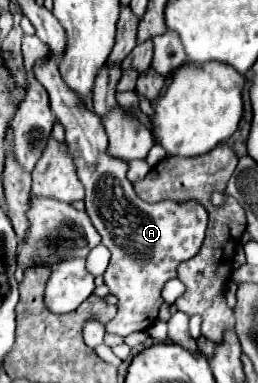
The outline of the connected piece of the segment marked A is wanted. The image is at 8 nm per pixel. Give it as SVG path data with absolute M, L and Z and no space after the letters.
M44 60L34 66L38 82L48 90L49 104L56 118L65 129L65 141L74 156L78 168L78 178L86 188L86 214L90 216L94 228L102 236L102 244L112 252L110 264L104 272L104 284L110 294L118 298L118 312L106 324L106 332L128 336L136 330L148 330L162 306L162 288L170 278L176 278L176 268L180 262L190 260L202 246L206 232L206 208L198 202L174 202L164 200L158 204L142 202L132 182L126 178L128 164L124 160L114 160L106 152L108 136L100 124L100 118L78 104L78 96L66 88L56 60Z

